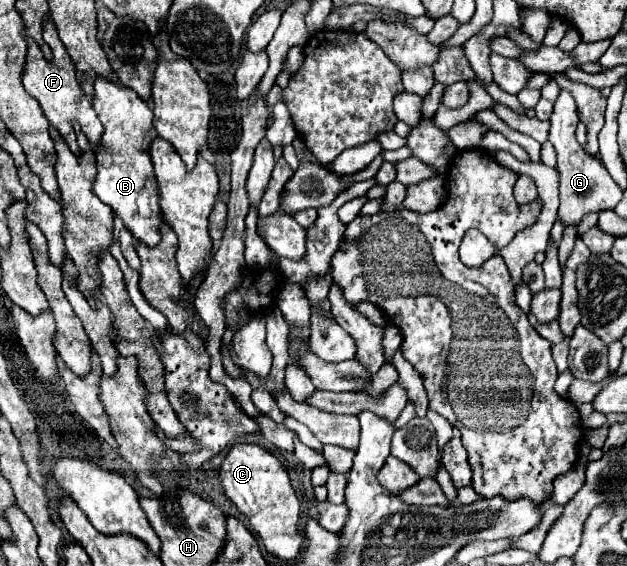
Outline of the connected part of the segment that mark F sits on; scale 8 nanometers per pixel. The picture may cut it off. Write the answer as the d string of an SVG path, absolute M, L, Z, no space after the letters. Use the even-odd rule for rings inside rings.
M45 20L43 22L43 40L49 44L51 52L53 52L53 60L47 62L43 58L43 52L39 50L39 46L27 36L27 56L25 56L25 68L23 68L23 86L25 86L25 92L29 92L29 96L33 96L39 106L43 108L47 120L57 128L57 132L63 136L63 140L67 142L67 146L71 148L73 154L81 156L81 150L77 146L77 138L75 138L75 130L73 130L73 120L81 124L81 130L83 134L89 138L89 142L95 146L99 144L101 140L101 134L103 134L103 124L101 120L97 118L97 114L93 112L93 106L91 106L91 100L83 94L77 78L75 78L75 66L65 50L65 46L61 44L59 36L57 36L57 30L55 30L55 24L51 20Z

